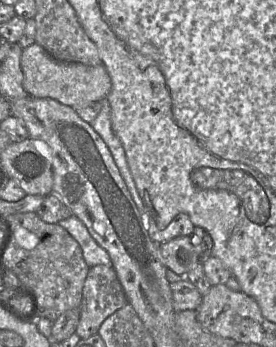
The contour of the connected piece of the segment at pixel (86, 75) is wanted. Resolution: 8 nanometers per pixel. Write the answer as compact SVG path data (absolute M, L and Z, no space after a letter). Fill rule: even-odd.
M36 42L22 50L21 69L23 88L29 96L52 98L75 110L107 99L112 88L111 78L104 63L91 66L58 61Z

